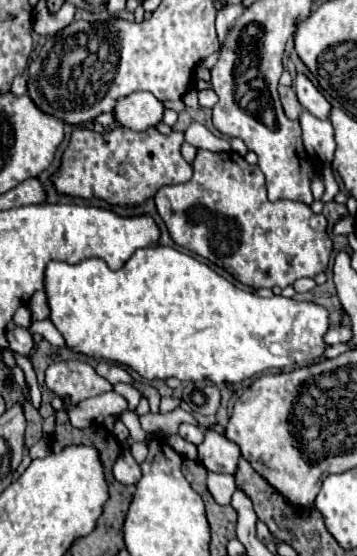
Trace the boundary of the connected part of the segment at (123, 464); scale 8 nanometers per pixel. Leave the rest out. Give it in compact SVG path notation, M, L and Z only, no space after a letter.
M122 451L120 459L116 459L114 463L114 477L116 481L124 483L124 485L134 485L140 479L140 465L134 461L134 457L128 451Z

